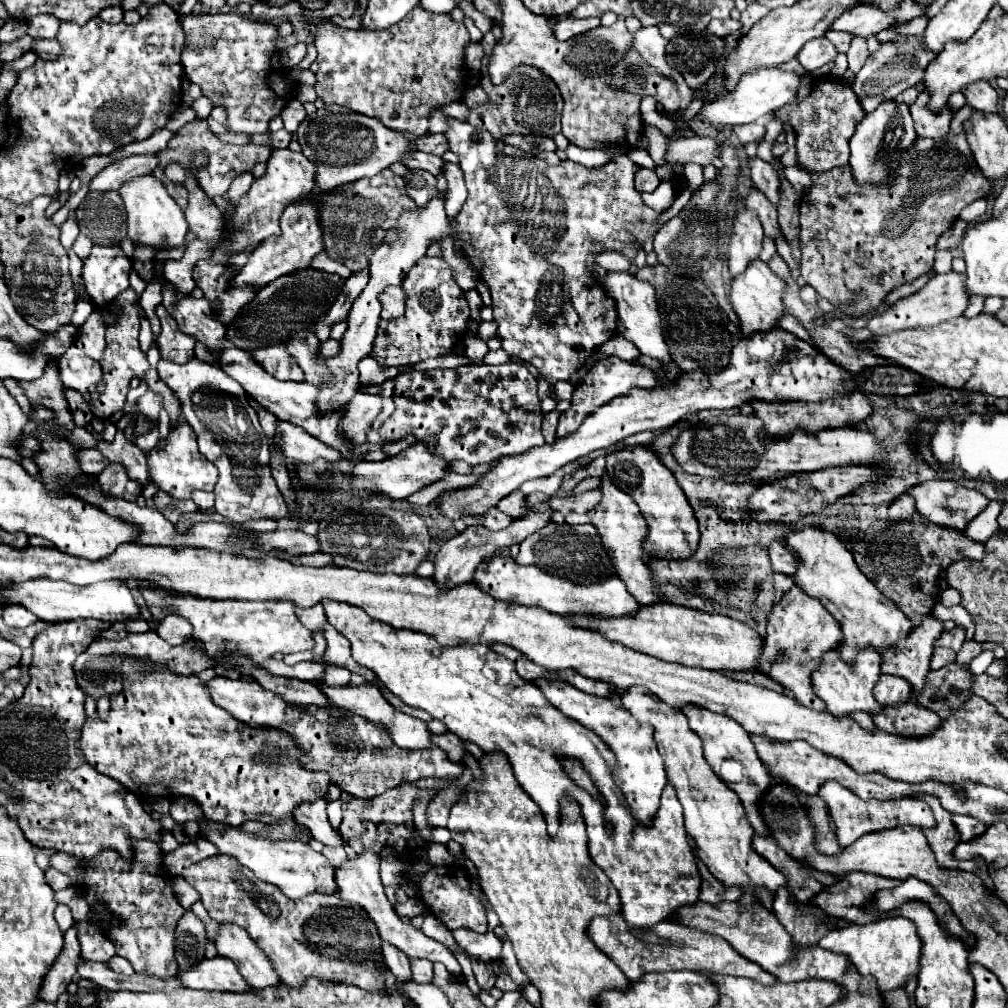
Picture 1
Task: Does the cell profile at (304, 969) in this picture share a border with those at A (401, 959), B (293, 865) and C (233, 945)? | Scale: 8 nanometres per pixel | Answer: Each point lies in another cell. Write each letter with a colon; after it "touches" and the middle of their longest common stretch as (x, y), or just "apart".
A: touches (381, 952)
B: touches (313, 894)
C: touches (257, 947)

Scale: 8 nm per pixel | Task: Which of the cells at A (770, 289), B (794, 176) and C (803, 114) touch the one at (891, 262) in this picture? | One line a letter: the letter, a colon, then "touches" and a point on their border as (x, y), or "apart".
A: apart
B: touches (811, 184)
C: touches (828, 168)

